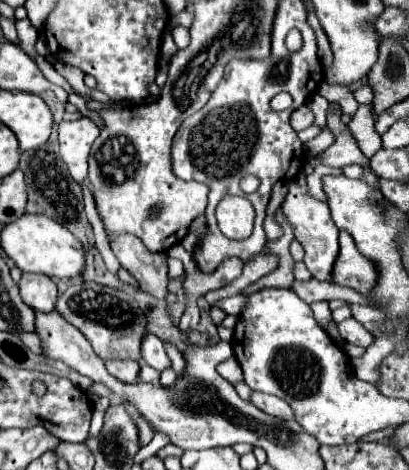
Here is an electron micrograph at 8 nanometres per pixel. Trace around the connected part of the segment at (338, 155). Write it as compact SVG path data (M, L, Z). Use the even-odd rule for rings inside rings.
M331 102L329 110L327 110L327 126L329 126L331 134L335 136L335 142L322 153L310 157L310 164L313 167L325 164L339 168L350 164L359 164L359 166L365 166L371 170L369 160L359 150L353 132L349 130L347 124L341 122L341 114L343 114L341 106Z

